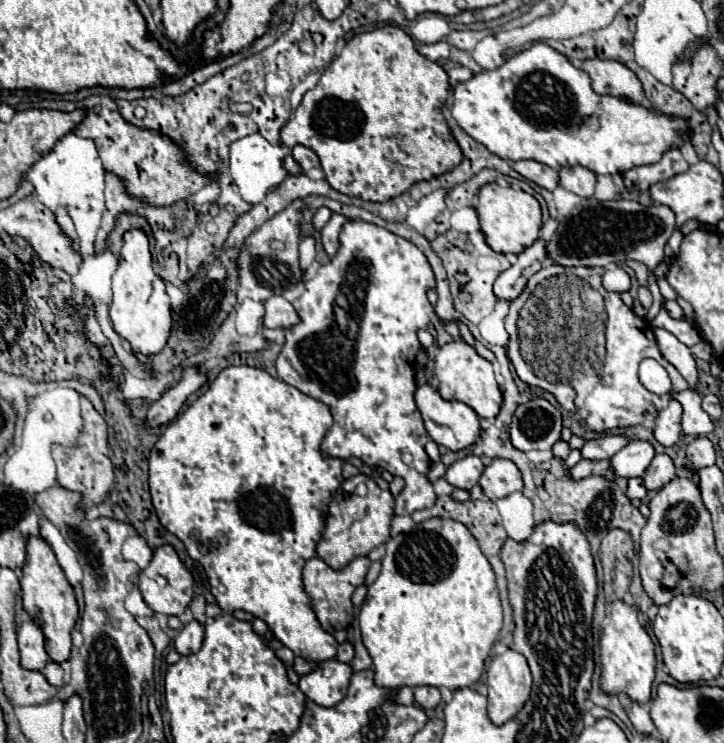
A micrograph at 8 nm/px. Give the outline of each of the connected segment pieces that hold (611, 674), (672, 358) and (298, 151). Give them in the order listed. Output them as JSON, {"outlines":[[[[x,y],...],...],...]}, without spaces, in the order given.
{"outlines":[[[[615,601],[609,607],[607,625],[601,637],[601,691],[605,695],[629,695],[635,703],[647,705],[651,701],[651,685],[655,679],[655,651],[647,631],[637,621],[635,607]]],[[[655,329],[655,339],[659,343],[661,354],[695,388],[698,383],[698,371],[695,369],[695,357],[687,345],[683,345],[673,333],[665,329]]],[[[295,145],[293,147],[293,157],[295,161],[303,167],[303,171],[309,171],[311,167],[319,167],[319,157],[313,149],[305,147],[305,145]]]]}

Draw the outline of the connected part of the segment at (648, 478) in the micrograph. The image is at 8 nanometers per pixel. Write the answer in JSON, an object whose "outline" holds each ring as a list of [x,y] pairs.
{"outline":[[[655,455],[651,465],[647,467],[645,475],[643,475],[643,483],[647,487],[647,491],[657,491],[661,489],[665,483],[669,483],[675,477],[675,465],[671,461],[669,455]]]}

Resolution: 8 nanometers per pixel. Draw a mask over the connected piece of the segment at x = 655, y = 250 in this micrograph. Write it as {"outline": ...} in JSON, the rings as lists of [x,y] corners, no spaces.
{"outline":[[[583,199],[569,215],[559,221],[557,231],[545,247],[547,257],[563,267],[605,267],[609,263],[635,259],[649,267],[649,275],[655,281],[653,271],[663,261],[667,239],[675,229],[675,213],[663,205],[643,207],[641,203],[629,199]]]}

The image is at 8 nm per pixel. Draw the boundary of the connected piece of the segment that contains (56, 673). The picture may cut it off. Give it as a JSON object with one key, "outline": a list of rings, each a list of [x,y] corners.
{"outline":[[[49,661],[41,673],[45,675],[45,679],[47,679],[51,685],[55,685],[55,687],[61,687],[61,685],[63,685],[63,669],[61,669],[61,665]]]}

